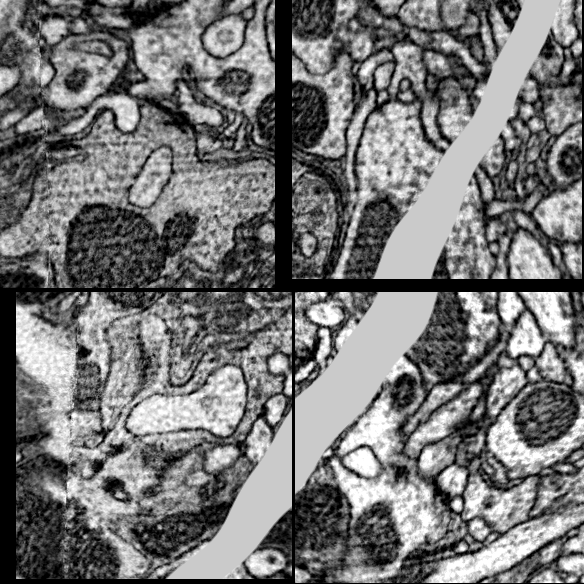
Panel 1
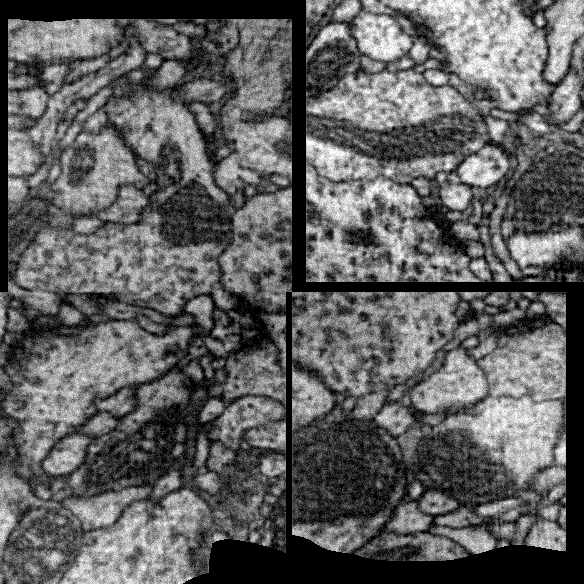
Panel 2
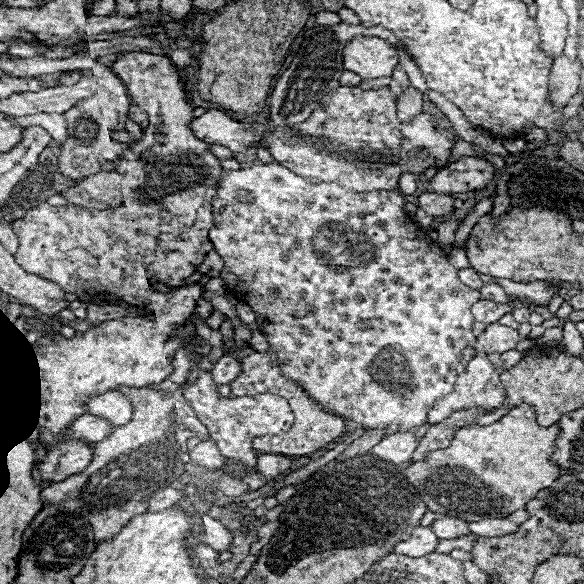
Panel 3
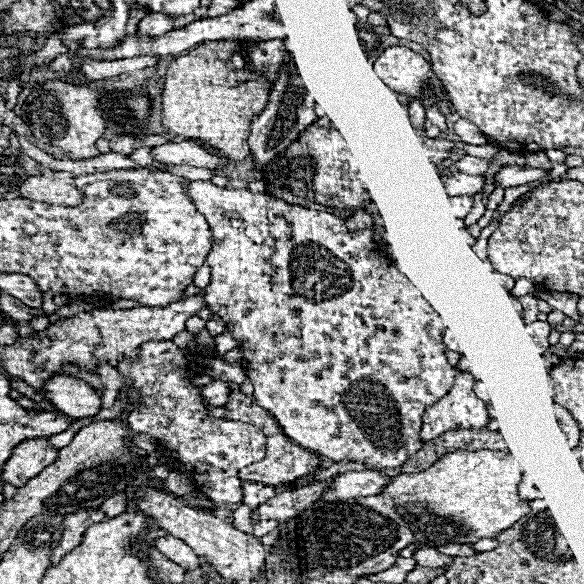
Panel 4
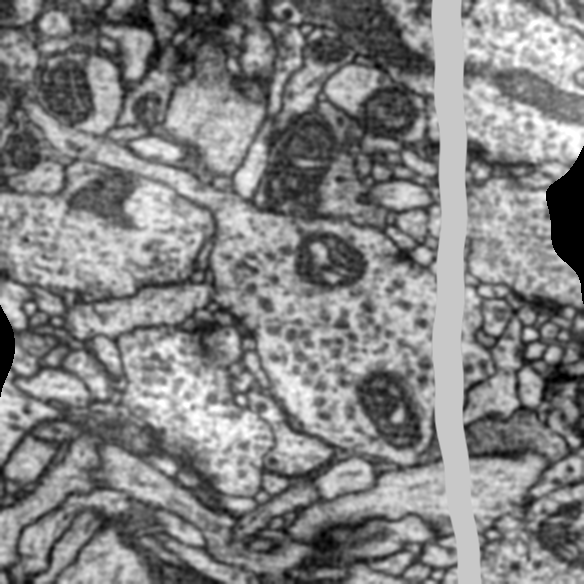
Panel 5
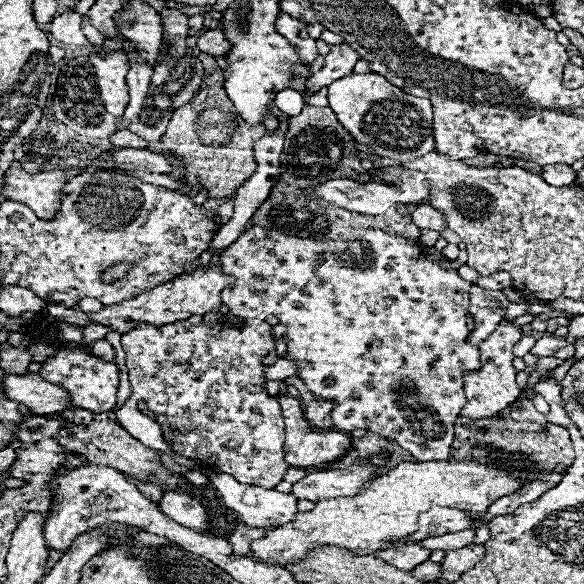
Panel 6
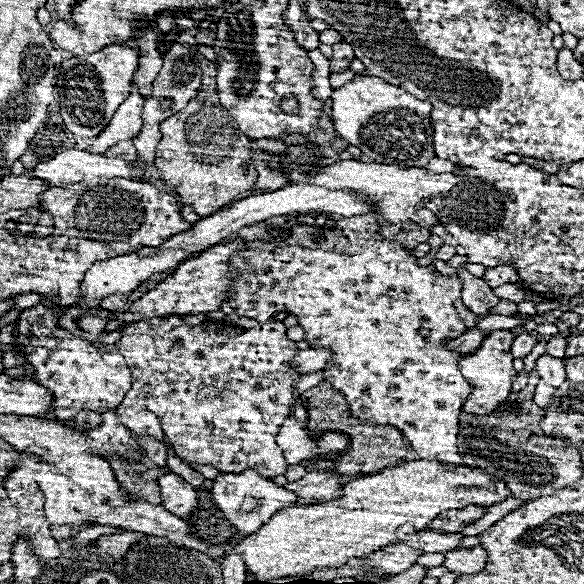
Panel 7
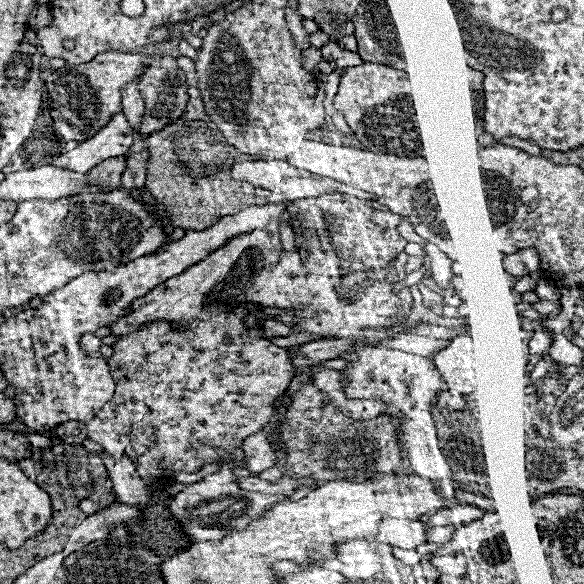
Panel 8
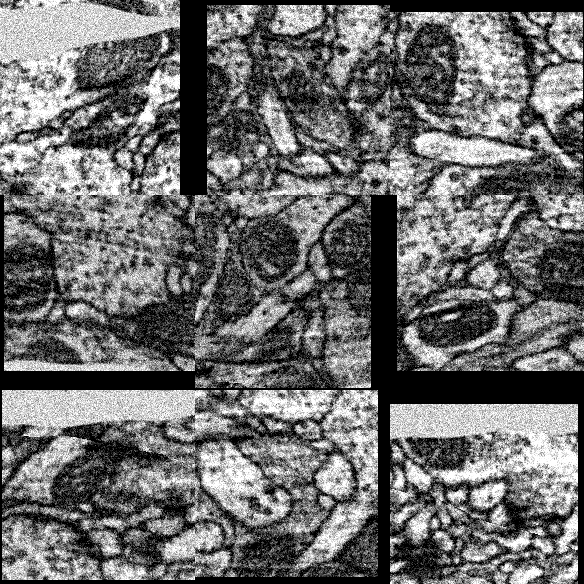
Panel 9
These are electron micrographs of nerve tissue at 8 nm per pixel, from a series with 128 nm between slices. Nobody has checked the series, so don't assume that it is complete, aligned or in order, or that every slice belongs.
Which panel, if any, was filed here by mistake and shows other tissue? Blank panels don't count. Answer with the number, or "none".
1

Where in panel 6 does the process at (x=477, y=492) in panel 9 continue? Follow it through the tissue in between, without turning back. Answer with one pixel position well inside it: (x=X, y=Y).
(x=501, y=280)

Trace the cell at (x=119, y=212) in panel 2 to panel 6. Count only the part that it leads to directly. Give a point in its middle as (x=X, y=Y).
(x=41, y=190)

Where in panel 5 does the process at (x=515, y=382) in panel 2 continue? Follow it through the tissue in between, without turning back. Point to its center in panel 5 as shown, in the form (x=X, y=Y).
(x=566, y=399)

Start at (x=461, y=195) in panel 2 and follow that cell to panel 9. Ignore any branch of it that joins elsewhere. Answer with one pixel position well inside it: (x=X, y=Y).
(x=186, y=430)

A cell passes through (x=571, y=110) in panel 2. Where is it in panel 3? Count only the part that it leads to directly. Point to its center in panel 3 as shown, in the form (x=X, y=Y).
(x=565, y=80)

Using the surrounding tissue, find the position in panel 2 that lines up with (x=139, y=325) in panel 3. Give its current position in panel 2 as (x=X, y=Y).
(x=129, y=324)

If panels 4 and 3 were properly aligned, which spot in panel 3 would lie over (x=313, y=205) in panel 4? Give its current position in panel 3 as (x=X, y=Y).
(x=334, y=178)

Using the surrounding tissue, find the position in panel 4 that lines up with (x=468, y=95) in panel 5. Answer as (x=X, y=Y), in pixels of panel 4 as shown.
(x=475, y=87)

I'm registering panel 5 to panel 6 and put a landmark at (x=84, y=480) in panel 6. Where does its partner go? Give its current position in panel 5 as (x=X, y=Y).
(x=60, y=488)

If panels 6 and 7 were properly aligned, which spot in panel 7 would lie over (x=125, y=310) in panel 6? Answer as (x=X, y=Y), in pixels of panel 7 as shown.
(x=123, y=312)

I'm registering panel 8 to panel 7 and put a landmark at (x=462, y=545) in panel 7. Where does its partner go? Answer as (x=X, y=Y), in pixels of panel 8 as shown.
(x=445, y=544)

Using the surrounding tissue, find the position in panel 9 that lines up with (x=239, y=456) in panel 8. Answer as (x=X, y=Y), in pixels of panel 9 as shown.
(x=473, y=273)

